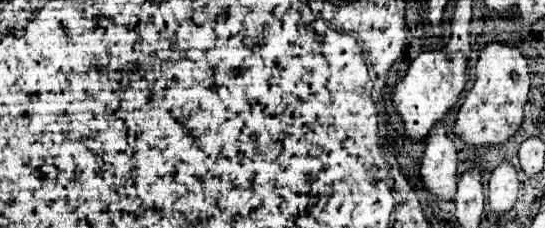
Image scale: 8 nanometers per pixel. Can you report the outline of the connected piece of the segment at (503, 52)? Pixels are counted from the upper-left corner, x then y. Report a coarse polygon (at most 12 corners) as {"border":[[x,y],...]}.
{"border":[[487,44],[453,134],[471,148],[521,128],[529,70],[519,48]]}

